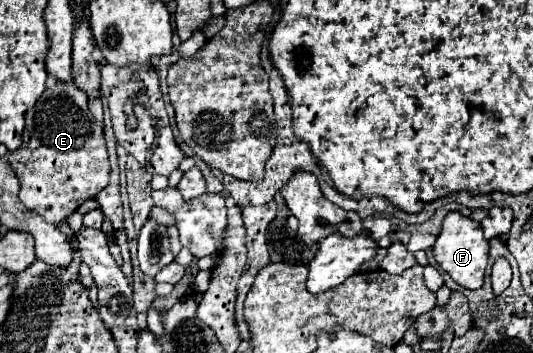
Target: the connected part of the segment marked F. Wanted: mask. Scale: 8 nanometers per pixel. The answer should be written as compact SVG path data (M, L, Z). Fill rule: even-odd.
M448 213L442 223L442 233L434 245L434 259L436 263L462 287L466 289L480 289L484 285L484 271L488 263L490 245L482 235L480 223L464 217L460 213Z

